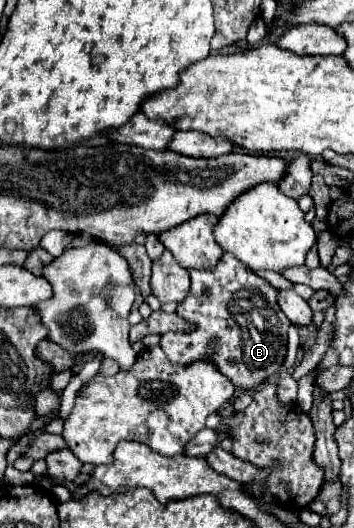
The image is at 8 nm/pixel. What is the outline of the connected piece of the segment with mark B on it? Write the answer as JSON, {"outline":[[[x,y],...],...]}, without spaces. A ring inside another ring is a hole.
{"outline":[[[224,254],[214,270],[190,270],[192,286],[186,300],[182,300],[176,308],[176,314],[192,324],[194,328],[188,332],[166,332],[160,338],[160,346],[168,360],[180,366],[190,366],[192,362],[210,362],[214,364],[238,390],[250,392],[264,384],[266,378],[276,374],[286,358],[288,348],[288,334],[286,326],[290,326],[288,318],[282,314],[278,306],[278,290],[264,278],[256,276],[254,272],[246,270],[238,258],[232,254]]]}

